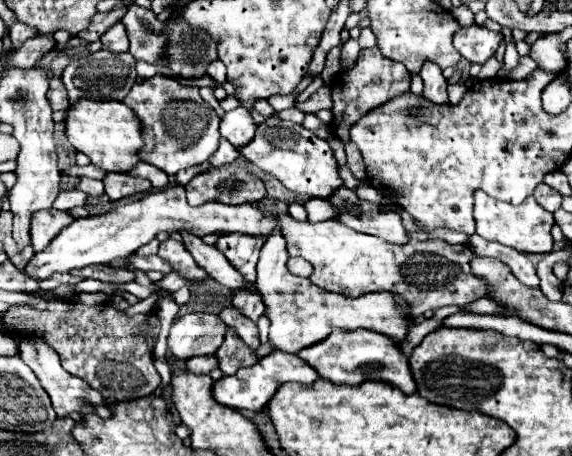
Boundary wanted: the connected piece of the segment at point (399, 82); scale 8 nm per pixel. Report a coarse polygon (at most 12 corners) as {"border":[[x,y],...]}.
{"border":[[379,48],[361,50],[333,84],[333,132],[401,96],[411,74]]}

